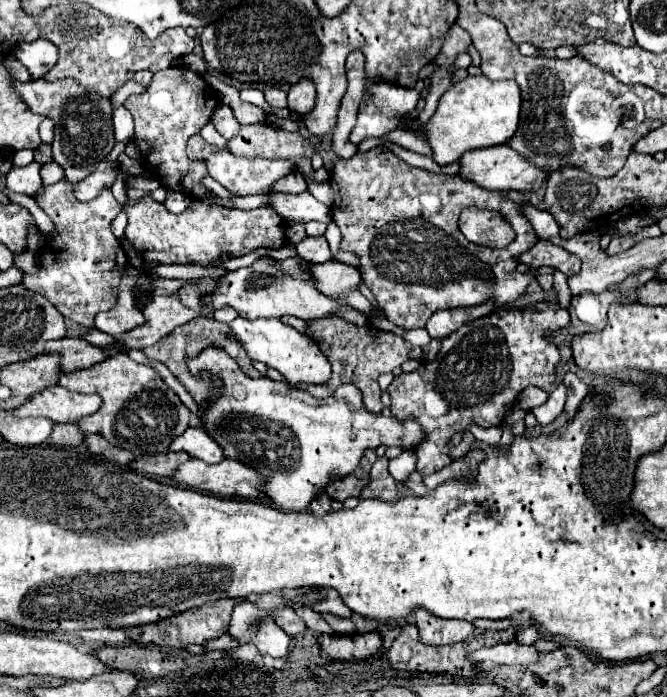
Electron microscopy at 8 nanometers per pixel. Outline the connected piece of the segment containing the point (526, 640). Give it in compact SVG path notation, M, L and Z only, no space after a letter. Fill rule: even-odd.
M526 627L526 629L522 629L522 631L516 635L516 641L518 641L518 643L524 643L524 645L532 645L538 637L540 637L540 635L538 635L536 627Z

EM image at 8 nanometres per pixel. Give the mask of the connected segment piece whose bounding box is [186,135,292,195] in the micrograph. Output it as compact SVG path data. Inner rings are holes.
M194 135L186 143L186 155L190 159L204 159L208 165L208 171L212 179L216 179L222 187L236 195L258 195L258 193L268 193L268 187L278 181L280 177L292 173L292 165L282 161L282 159L242 159L232 155L226 149L218 149L214 145L208 145L200 135Z

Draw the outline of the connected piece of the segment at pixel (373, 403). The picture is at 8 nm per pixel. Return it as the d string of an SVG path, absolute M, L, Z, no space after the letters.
M328 317L328 319L310 319L308 323L308 337L312 337L312 341L318 343L318 347L322 349L322 353L326 355L326 359L332 365L332 377L328 379L328 383L322 385L310 385L310 383L302 383L296 385L300 391L308 391L314 397L330 397L334 393L334 389L342 383L352 383L362 391L364 397L364 407L374 413L380 415L382 413L382 403L380 403L380 387L378 387L378 377L382 373L390 373L394 369L398 369L410 355L412 351L412 343L408 343L404 337L394 335L390 331L378 331L374 329L368 335L366 327L356 327L354 323L348 323L340 317Z

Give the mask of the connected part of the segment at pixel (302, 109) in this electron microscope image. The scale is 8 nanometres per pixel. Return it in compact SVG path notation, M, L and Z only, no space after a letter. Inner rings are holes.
M300 79L296 85L288 91L288 109L296 111L298 115L308 115L312 107L316 105L316 89L314 83L308 79Z

